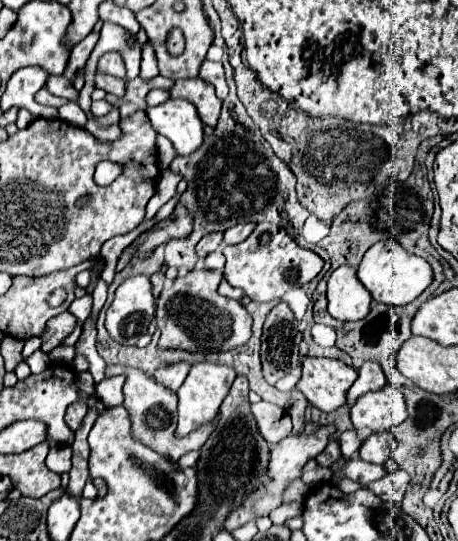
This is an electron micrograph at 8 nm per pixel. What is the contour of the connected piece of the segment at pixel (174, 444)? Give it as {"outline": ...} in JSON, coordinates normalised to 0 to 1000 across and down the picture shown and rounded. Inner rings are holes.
{"outline":[[[236,673],[229,684],[229,699],[236,699],[236,693],[260,693],[262,689],[275,695],[273,713],[269,713],[269,728],[273,728],[273,747],[269,750],[282,762],[282,773],[286,773],[286,802],[295,806],[295,813],[303,813],[308,821],[321,821],[325,828],[334,828],[352,843],[369,843],[378,854],[386,854],[400,839],[408,839],[417,832],[434,832],[448,821],[452,806],[461,802],[461,795],[474,784],[474,773],[461,784],[448,784],[443,791],[417,799],[408,810],[382,810],[382,791],[386,791],[386,728],[373,725],[373,721],[365,721],[365,717],[356,717],[356,713],[347,713],[338,702],[312,695],[308,688],[295,688],[295,680],[273,678],[260,673]]]}

